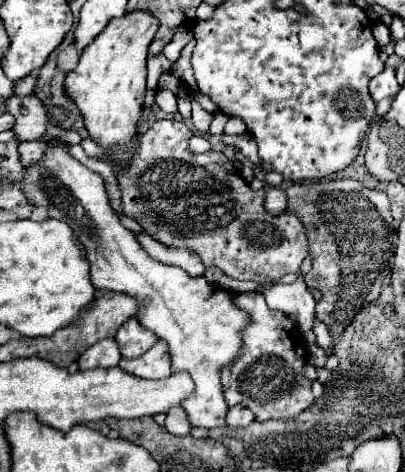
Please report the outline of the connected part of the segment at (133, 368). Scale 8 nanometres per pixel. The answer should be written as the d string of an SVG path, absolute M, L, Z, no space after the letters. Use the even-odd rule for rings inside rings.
M156 341L156 345L148 349L142 357L122 359L118 367L124 373L130 373L142 379L164 379L172 375L170 365L168 365L168 353L164 349L164 341Z

